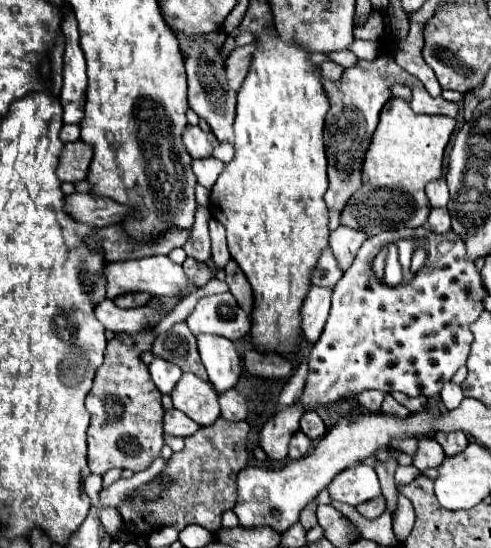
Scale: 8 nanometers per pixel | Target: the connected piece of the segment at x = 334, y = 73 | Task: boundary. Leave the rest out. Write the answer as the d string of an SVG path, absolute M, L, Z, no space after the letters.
M331 61L323 63L323 77L325 77L327 81L339 81L339 79L341 79L341 73L343 73L343 67L341 67L341 65L331 63Z

